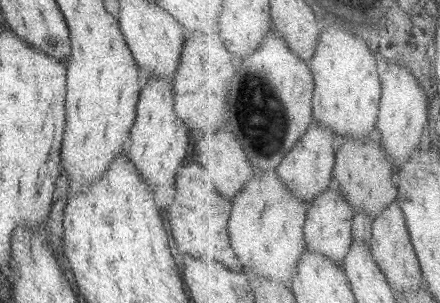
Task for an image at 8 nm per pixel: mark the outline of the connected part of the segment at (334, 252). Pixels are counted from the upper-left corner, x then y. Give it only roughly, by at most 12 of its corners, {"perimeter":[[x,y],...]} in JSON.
{"perimeter":[[335,183],[308,212],[308,249],[345,268],[356,210]]}

